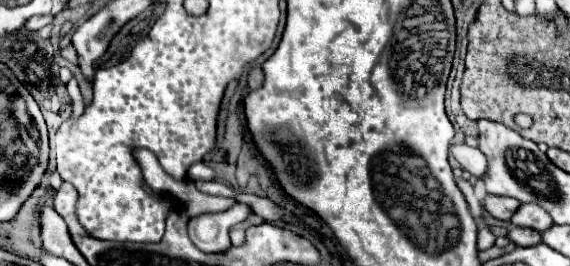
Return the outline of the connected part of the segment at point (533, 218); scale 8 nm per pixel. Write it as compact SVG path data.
M524 203L520 205L520 209L514 213L514 217L510 219L512 225L516 227L528 227L528 229L536 229L540 233L548 231L548 227L554 225L552 217L538 205L534 203Z

